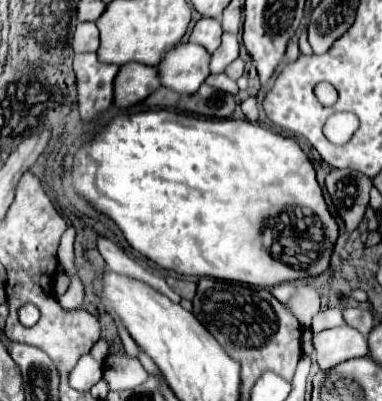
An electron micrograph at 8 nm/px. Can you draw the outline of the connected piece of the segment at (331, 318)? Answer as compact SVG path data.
M327 309L327 311L319 311L313 317L311 329L313 329L313 333L319 333L323 329L331 329L331 327L339 327L339 325L343 325L341 311L339 309Z

